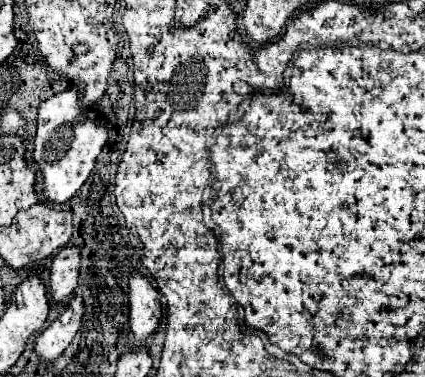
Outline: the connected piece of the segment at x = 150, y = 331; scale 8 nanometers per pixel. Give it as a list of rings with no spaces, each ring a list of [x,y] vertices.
[[[139,271],[129,275],[129,327],[137,341],[155,335],[161,321],[161,301],[157,289]]]

